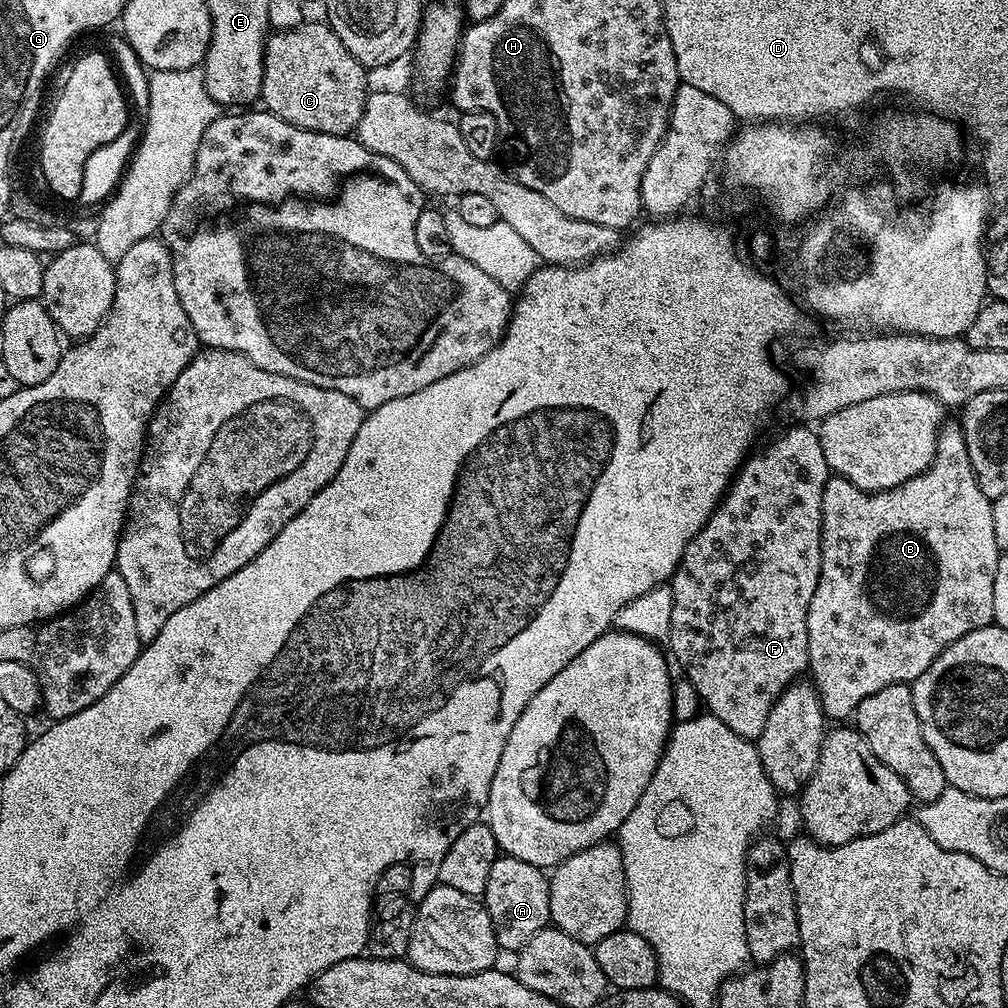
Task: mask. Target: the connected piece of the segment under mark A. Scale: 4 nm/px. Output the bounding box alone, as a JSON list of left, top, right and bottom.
[482,854,552,954]

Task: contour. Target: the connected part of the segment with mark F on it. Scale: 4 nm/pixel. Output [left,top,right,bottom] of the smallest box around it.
[666,428,830,738]

